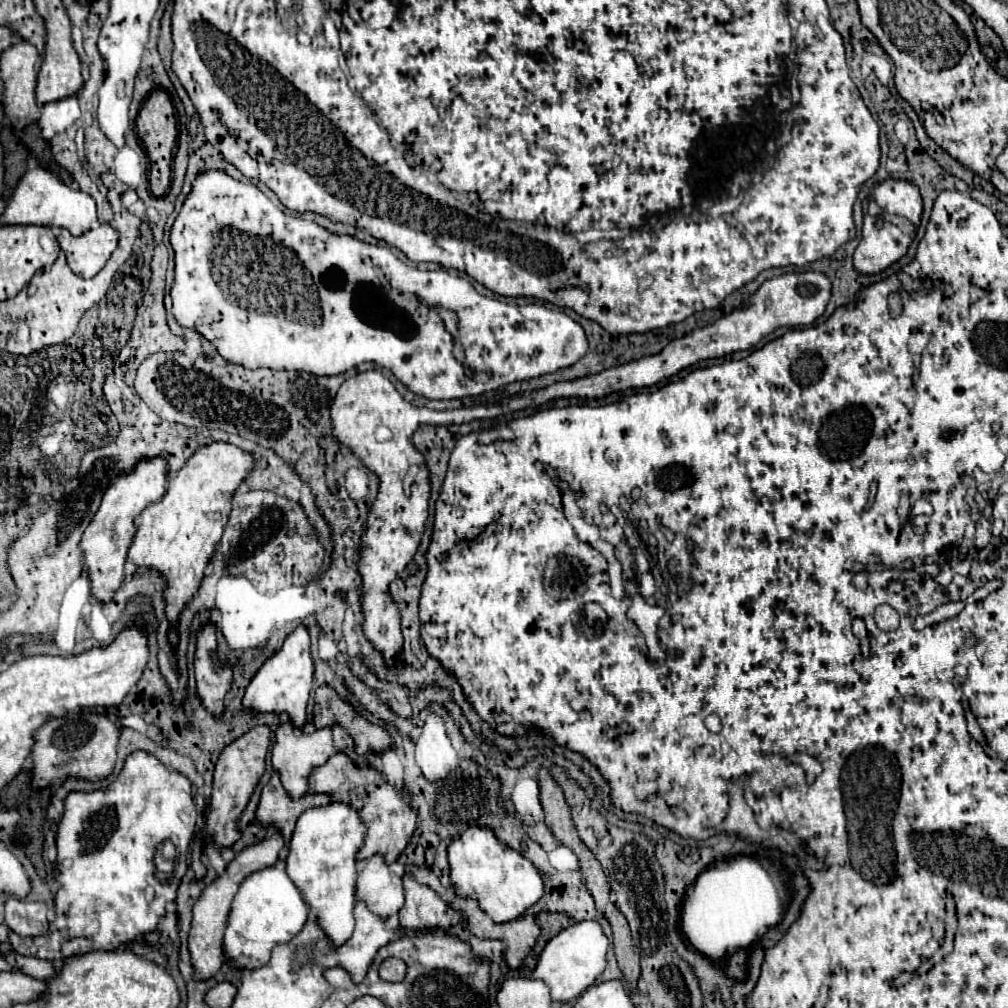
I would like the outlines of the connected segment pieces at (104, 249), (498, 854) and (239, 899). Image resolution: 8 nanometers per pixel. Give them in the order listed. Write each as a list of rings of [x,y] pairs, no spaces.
[[[105,223],[89,229],[79,237],[73,237],[67,229],[61,229],[57,241],[67,257],[71,271],[83,279],[91,279],[103,269],[103,265],[115,251],[119,235],[111,225]]]
[[[469,827],[457,841],[447,847],[451,865],[451,883],[457,897],[467,897],[479,903],[495,923],[509,923],[525,915],[543,895],[543,881],[529,859],[503,845],[491,829]]]
[[[281,863],[255,871],[239,885],[239,891],[231,903],[221,947],[225,961],[235,969],[263,967],[275,945],[291,941],[303,929],[307,915],[309,907],[305,907],[301,893],[293,887],[293,881],[287,877]]]

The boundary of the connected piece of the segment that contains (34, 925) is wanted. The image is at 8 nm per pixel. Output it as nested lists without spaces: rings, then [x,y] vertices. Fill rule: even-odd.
[[[7,899],[5,925],[23,937],[45,935],[49,929],[47,905],[33,903],[33,901],[29,903],[29,901],[21,901],[21,899]]]

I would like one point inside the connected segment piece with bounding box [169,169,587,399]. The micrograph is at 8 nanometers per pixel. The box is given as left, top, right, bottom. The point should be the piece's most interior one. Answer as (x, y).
(395, 323)

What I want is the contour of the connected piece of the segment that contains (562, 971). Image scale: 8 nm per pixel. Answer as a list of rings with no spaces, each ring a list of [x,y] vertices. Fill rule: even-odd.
[[[595,921],[573,923],[545,945],[531,973],[531,979],[541,979],[549,987],[551,1001],[569,1003],[597,981],[607,963],[607,947],[609,939],[605,937],[599,923]]]

